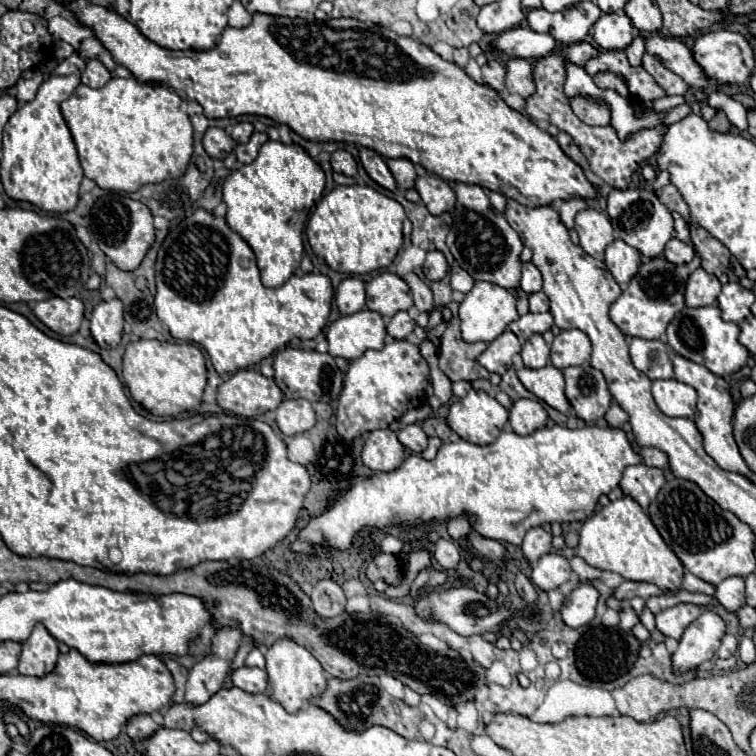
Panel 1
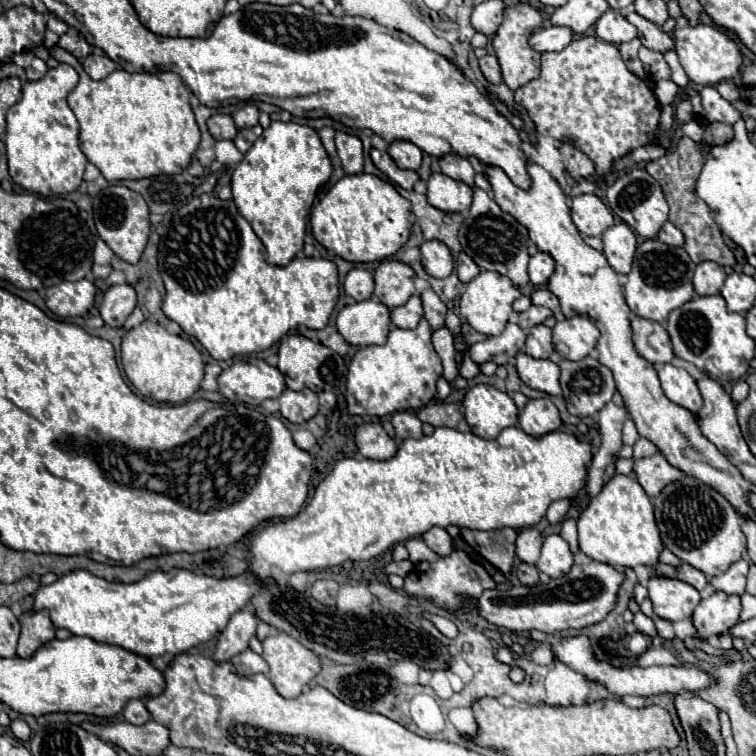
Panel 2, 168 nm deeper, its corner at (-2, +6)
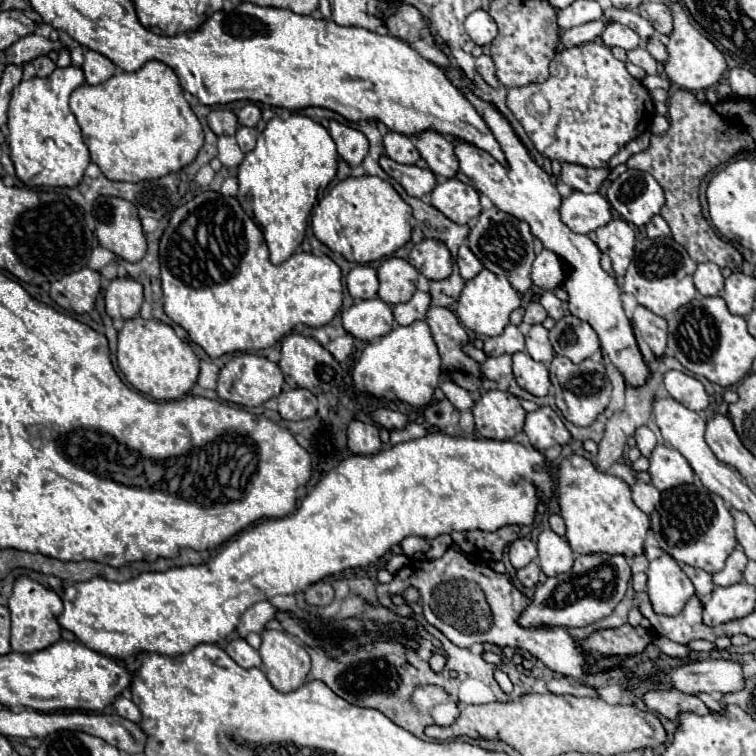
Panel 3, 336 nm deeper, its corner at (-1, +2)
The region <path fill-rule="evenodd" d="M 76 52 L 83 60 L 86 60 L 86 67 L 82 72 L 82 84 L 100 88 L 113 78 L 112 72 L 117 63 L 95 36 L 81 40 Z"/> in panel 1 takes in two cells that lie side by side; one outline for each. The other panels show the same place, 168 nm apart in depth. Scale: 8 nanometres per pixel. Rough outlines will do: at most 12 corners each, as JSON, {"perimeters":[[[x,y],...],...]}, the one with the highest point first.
{"perimeters":[[[95,36],[81,40],[76,52],[83,60],[97,59],[110,72],[117,66]],[[86,60],[82,84],[104,87],[113,76],[101,61]]]}

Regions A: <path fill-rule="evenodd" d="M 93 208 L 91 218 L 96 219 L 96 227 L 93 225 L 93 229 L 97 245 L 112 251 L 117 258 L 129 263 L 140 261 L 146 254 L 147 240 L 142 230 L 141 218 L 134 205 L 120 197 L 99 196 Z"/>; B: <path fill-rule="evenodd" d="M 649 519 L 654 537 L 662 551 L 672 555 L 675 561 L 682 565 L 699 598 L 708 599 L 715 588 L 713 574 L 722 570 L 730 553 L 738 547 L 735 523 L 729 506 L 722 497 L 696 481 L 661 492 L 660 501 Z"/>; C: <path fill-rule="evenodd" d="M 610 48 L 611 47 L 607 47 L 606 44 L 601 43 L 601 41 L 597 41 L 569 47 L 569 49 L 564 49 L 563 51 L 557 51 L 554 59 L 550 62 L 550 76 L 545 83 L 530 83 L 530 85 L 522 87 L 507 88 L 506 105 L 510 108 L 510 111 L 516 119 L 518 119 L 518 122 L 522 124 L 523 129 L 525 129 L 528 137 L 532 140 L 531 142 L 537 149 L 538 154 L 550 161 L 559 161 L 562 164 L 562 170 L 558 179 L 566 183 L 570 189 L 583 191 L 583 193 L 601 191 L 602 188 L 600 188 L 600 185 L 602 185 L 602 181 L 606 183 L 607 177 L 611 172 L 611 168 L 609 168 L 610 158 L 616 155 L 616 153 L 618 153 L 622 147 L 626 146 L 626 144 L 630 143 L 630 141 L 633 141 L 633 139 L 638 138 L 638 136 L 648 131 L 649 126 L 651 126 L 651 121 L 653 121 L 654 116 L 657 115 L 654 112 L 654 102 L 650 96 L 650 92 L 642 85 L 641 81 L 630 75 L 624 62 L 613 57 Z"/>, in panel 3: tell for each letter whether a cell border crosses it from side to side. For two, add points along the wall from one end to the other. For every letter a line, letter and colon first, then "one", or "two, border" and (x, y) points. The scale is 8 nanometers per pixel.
A: one
B: two, border (682, 565), (698, 566), (712, 574)
C: two, border (562, 164), (569, 162), (588, 167), (608, 168)

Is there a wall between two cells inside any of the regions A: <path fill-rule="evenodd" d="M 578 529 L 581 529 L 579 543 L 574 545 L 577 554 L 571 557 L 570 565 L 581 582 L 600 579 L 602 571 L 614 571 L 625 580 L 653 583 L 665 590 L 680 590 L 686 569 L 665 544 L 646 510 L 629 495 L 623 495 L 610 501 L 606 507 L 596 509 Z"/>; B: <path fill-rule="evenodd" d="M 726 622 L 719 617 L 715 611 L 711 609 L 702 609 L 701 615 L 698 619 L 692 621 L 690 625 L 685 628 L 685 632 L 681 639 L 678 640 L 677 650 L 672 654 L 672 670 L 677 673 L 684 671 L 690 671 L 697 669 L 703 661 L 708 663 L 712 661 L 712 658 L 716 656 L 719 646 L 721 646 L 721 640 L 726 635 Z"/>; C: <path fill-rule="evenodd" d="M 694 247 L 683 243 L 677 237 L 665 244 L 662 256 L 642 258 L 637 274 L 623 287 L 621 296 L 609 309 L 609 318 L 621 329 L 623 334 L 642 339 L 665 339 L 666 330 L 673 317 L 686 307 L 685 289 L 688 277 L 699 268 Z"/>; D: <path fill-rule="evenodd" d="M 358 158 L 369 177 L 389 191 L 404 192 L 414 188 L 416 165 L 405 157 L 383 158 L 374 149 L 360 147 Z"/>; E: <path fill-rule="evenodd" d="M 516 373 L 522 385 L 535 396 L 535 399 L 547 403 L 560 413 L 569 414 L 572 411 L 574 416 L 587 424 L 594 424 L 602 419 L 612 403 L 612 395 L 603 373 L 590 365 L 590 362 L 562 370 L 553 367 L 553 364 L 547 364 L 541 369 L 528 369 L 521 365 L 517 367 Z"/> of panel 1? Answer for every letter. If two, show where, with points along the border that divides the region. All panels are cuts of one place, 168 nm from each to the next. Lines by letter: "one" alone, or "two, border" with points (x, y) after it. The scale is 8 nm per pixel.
A: two, border (577, 553), (590, 566), (595, 566), (602, 570)
B: one
C: two, border (662, 256), (665, 256), (674, 265), (682, 265), (693, 259)
D: two, border (385, 159), (385, 164), (398, 189)
E: two, border (562, 370), (564, 395), (572, 410)

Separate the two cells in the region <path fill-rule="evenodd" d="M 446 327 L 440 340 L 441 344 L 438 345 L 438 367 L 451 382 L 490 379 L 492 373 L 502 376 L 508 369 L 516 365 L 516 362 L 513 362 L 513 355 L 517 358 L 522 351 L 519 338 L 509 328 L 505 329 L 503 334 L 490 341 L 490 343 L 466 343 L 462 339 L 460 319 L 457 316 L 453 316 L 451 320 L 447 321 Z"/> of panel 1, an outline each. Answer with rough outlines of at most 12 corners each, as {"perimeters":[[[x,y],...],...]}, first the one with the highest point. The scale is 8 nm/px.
{"perimeters":[[[453,316],[438,345],[451,382],[490,379],[477,363],[488,343],[466,343]],[[507,328],[477,363],[502,376],[516,365],[522,344]]]}

